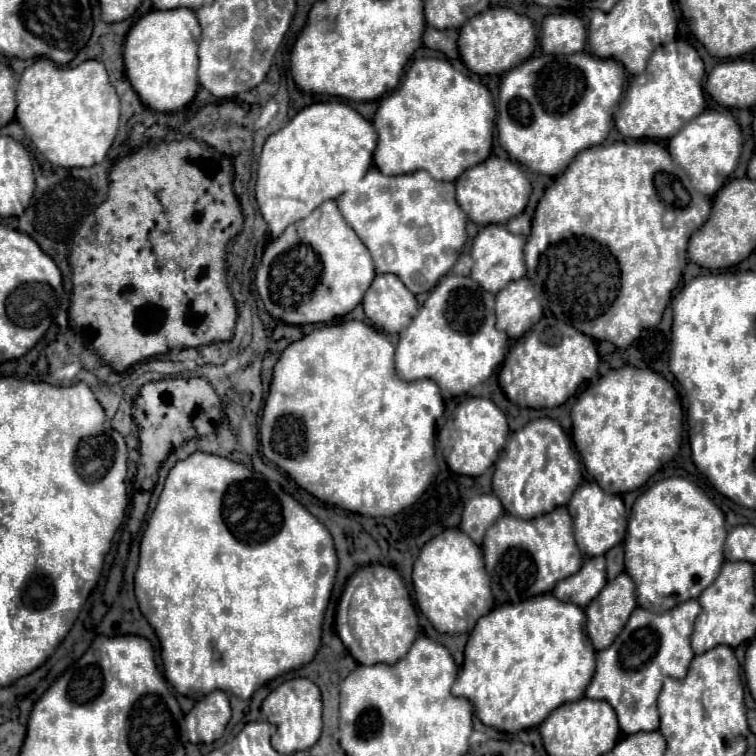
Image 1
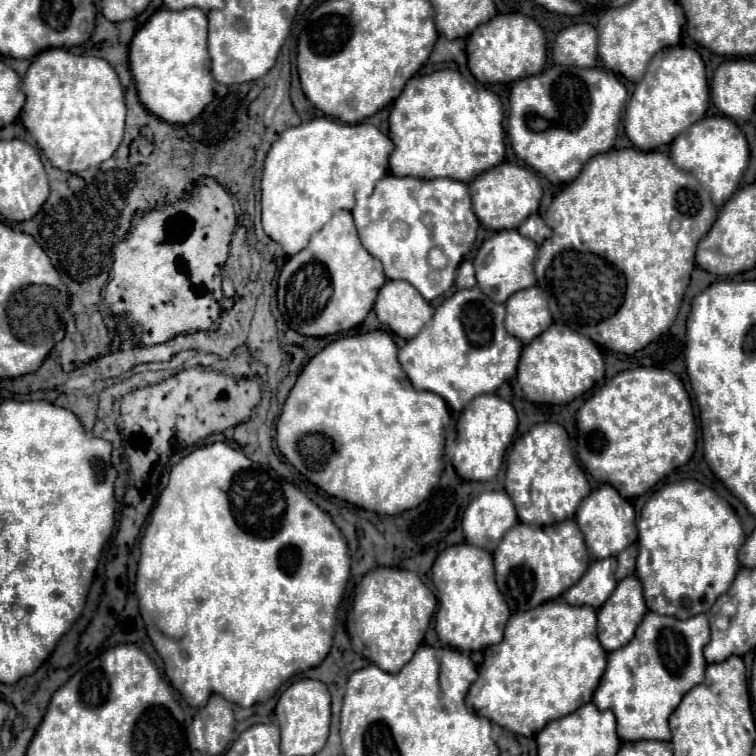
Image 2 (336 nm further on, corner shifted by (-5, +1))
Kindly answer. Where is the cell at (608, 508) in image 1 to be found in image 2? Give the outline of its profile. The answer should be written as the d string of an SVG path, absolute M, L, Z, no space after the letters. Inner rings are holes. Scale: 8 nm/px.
M601 485L589 497L585 497L585 501L581 501L581 505L575 513L575 521L585 537L585 545L593 559L613 557L637 541L635 511L633 511L631 503L627 499L623 499L617 493L617 489L613 489L611 485Z

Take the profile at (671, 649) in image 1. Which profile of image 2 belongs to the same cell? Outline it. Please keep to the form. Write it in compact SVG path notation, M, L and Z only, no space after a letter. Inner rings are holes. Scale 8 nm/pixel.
M649 611L635 631L629 645L609 653L607 669L593 693L593 703L605 711L613 711L617 719L617 735L623 741L659 739L669 741L669 715L683 695L699 685L705 677L703 647L709 643L707 615L677 619Z

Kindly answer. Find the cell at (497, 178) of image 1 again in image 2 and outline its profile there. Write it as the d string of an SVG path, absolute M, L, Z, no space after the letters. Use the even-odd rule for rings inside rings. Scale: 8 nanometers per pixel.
M507 161L475 177L469 183L469 191L471 191L473 211L479 223L493 231L517 229L531 213L537 213L541 201L541 185L537 181L537 173L529 167L521 167Z

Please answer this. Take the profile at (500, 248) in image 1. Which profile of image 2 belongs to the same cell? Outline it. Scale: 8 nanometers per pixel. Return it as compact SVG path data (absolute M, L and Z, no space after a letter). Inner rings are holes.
M497 231L489 239L481 243L481 247L475 253L473 267L475 267L475 277L479 289L497 303L505 303L513 293L527 289L529 285L535 285L535 273L533 273L533 263L537 255L537 245L519 235L517 231Z

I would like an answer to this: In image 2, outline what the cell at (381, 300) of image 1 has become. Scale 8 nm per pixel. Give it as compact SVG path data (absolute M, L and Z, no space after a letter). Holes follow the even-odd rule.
M387 281L373 309L377 319L403 339L415 337L433 317L431 305L407 281Z

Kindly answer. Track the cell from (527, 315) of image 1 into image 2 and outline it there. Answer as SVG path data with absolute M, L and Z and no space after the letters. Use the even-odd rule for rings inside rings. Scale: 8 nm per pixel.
M537 285L513 293L513 297L509 297L505 303L505 309L505 329L509 329L509 333L513 333L513 337L521 339L523 343L533 341L553 321L549 303Z

